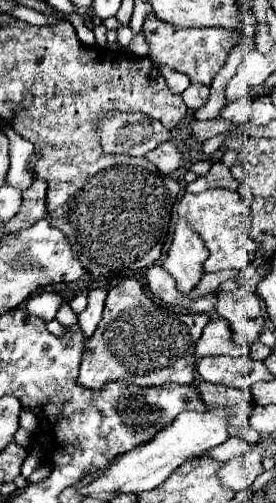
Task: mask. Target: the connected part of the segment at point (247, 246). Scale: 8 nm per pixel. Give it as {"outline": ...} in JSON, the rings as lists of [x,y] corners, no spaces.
{"outline":[[[205,190],[201,194],[183,194],[179,202],[179,216],[187,220],[209,250],[205,272],[219,272],[227,268],[245,268],[253,262],[257,244],[251,240],[251,210],[239,200],[237,192],[231,190]]]}

